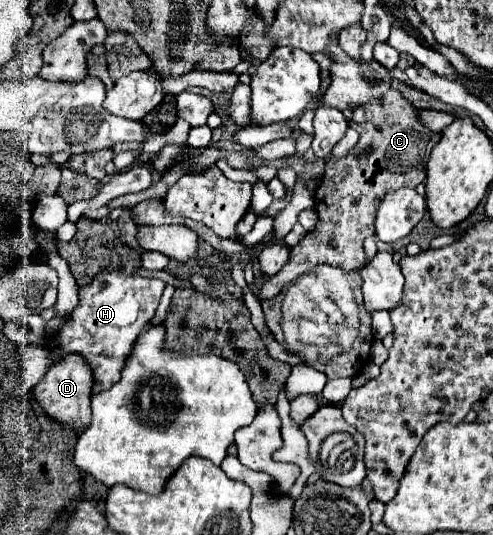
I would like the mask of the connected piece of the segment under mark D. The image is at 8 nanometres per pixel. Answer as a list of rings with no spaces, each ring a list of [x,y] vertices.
[[[67,353],[61,361],[55,361],[53,365],[49,365],[47,373],[35,385],[33,393],[49,417],[73,427],[75,433],[81,433],[91,419],[89,397],[91,397],[93,385],[95,385],[93,371],[89,369],[89,363],[85,361],[85,357],[81,357],[79,353]]]

